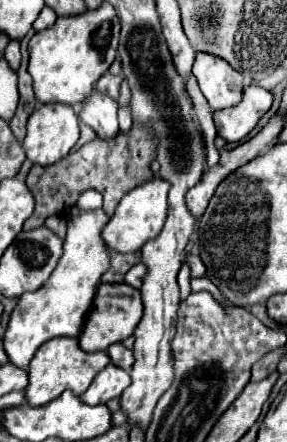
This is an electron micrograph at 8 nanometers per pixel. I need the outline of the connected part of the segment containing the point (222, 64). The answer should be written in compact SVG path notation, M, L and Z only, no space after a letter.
M197 53L193 75L197 77L201 93L209 101L211 109L233 107L241 101L243 77L227 61L211 53Z

